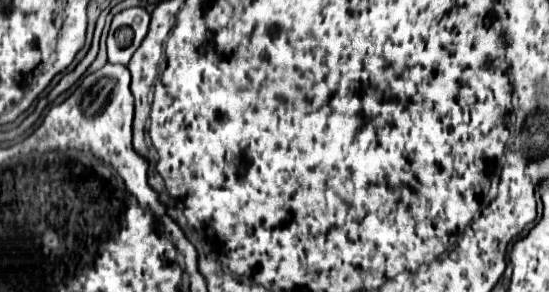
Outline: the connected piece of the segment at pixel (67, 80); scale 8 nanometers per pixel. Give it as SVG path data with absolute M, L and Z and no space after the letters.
M88 50L88 54L84 56L84 60L82 60L82 62L80 62L72 72L68 72L68 74L64 74L64 76L62 76L62 80L52 88L54 98L58 98L62 92L66 92L66 90L68 90L68 88L70 88L70 86L72 86L72 84L74 84L74 82L84 74L84 72L86 72L86 68L94 62L96 52L98 52L98 50Z

